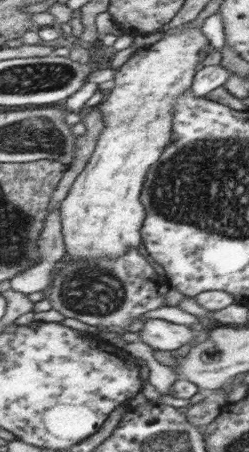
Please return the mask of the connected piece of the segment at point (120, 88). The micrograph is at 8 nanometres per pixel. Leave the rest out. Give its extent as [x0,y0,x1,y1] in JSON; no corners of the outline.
[61,23,211,260]

